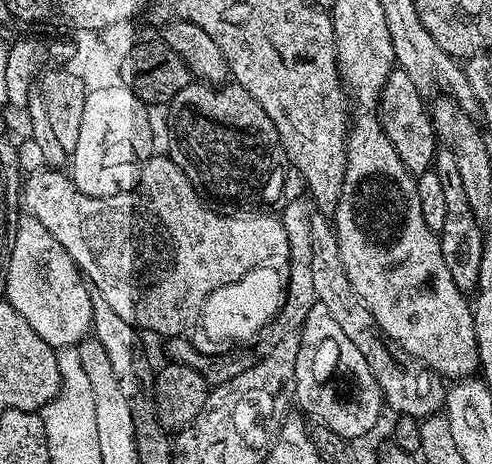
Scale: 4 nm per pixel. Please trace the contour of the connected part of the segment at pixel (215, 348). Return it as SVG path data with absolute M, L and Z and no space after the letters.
M289 257L273 259L273 273L259 273L249 277L243 283L231 283L225 287L217 287L213 297L201 301L201 329L205 333L205 343L197 350L208 357L217 359L228 349L240 350L260 329L268 330L273 318L285 301L285 288L289 282Z

